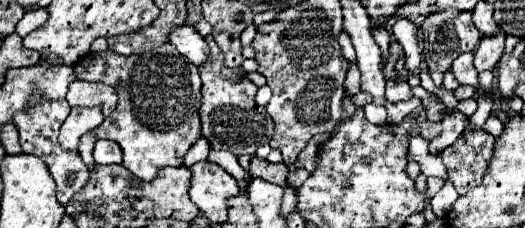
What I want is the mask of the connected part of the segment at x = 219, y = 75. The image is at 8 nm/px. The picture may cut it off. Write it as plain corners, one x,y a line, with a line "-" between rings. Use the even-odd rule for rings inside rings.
209,35
205,39
211,47
211,57
203,67
199,67
201,81
203,81
203,89
201,89
203,97
201,97
201,109
199,109
203,137
209,141
211,149
217,149
217,151
225,149
237,157
255,155
259,145
271,141
273,119
265,111
265,107
257,107
255,93
259,87
247,79
247,73
243,71
243,67
237,67
237,69
225,67
221,49
213,41
213,37
-
253,109
255,113
249,113

